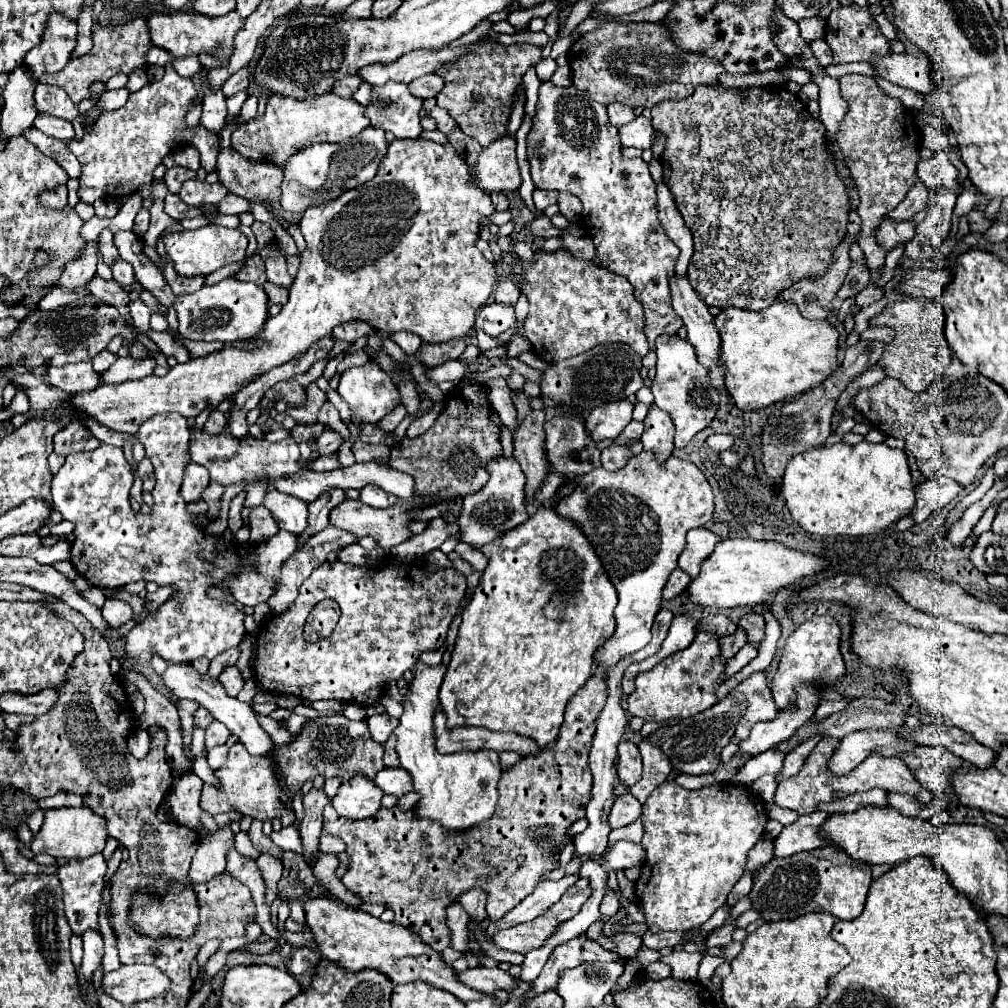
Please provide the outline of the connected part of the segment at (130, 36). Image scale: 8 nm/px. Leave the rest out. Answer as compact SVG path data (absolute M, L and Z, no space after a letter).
M138 17L126 25L116 25L116 27L94 25L92 27L92 41L94 41L94 47L88 55L68 61L68 65L56 75L44 75L40 79L40 83L58 85L58 87L66 89L66 93L70 95L70 99L74 103L80 103L82 99L90 97L90 85L94 81L108 81L116 73L128 75L134 69L140 69L140 67L144 69L146 67L146 53L152 49L148 25L146 25L146 19L142 19L142 17Z

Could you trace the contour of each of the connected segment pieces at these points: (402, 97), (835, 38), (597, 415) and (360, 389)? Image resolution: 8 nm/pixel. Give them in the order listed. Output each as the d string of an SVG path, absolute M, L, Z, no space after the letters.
M388 81L388 85L374 87L372 101L366 105L366 115L372 127L392 131L398 139L416 139L422 133L422 107L424 99L412 97L404 83Z
M856 3L848 5L848 7L840 7L836 11L832 11L832 15L828 17L828 31L826 31L826 43L832 49L834 61L832 63L852 63L852 61L868 61L872 53L878 55L886 55L890 51L888 39L880 33L872 13L868 11L868 7L860 7Z
M614 401L610 405L600 405L586 417L586 431L594 443L604 439L616 439L622 429L632 421L634 405L630 401Z
M368 361L362 367L346 369L340 375L338 393L350 405L352 421L356 425L360 425L360 423L378 423L384 415L388 415L400 403L400 389L398 389L398 385L390 379L390 375L376 361Z

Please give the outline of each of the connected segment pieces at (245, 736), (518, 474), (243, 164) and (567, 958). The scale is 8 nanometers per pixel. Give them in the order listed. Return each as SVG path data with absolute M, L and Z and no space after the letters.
M168 665L168 669L162 675L166 687L176 695L176 697L188 697L198 701L216 721L224 723L242 743L244 747L252 753L252 755L268 755L272 753L272 739L268 737L268 733L258 725L254 711L250 707L250 703L242 703L236 697L228 697L228 693L224 693L224 687L220 685L218 679L212 679L208 675L200 675L192 665Z
M496 459L494 463L488 465L490 481L480 489L480 493L472 493L472 497L464 497L462 501L462 511L458 517L460 525L460 539L474 545L474 547L484 547L492 543L492 539L508 533L510 529L518 527L528 519L528 511L524 505L524 483L526 477L516 463L516 459Z
M232 147L230 149L220 149L218 153L218 159L216 159L216 173L220 177L220 183L230 191L230 193L236 193L240 197L246 197L248 201L264 201L264 199L272 199L274 201L274 209L276 209L276 219L286 219L286 221L294 221L298 223L300 217L298 215L290 215L286 213L280 203L278 203L278 197L280 197L280 183L284 179L282 175L282 169L278 165L272 165L272 163L264 163L264 161L248 161L246 157L240 157L240 153L236 153Z
M582 933L580 937L574 937L572 941L566 941L564 945L560 945L560 949L552 951L552 957L546 961L540 977L536 977L536 981L532 981L532 993L528 995L536 995L548 989L556 989L556 981L558 981L558 973L562 969L568 967L576 967L580 963L586 961L620 961L622 957L618 957L612 951L602 949L596 941L588 939L586 933Z

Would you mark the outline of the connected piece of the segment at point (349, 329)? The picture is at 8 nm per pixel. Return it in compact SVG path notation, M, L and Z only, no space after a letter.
M346 321L344 325L336 325L336 329L332 331L336 341L348 341L354 343L358 337L362 335L370 335L374 329L366 323L366 321Z

